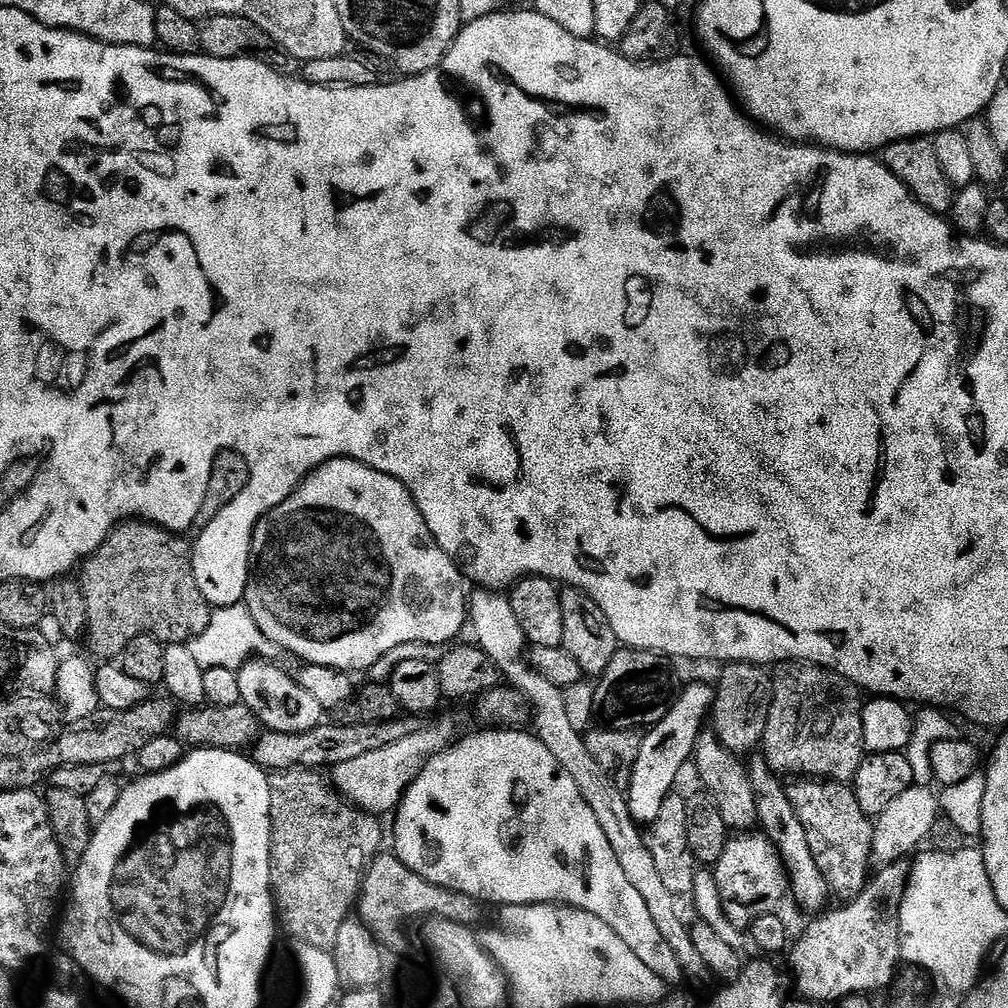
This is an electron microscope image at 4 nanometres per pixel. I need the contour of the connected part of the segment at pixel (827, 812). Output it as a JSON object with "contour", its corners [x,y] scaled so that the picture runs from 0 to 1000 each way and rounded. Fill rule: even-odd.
{"contour":[[[809,772],[787,773],[781,784],[796,819],[800,819],[808,855],[812,855],[822,882],[837,892],[834,894],[848,893],[862,876],[861,860],[867,856],[865,836],[869,827],[866,814],[851,800],[848,785],[837,776],[814,776]]]}

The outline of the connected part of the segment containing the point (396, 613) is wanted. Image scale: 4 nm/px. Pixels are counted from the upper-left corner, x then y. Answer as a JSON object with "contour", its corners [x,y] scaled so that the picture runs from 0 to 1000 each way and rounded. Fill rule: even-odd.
{"contour":[[[336,452],[333,456],[325,456],[317,464],[313,464],[305,474],[296,481],[296,483],[290,487],[288,494],[284,494],[284,498],[280,498],[273,506],[266,508],[261,514],[254,520],[254,525],[250,527],[250,562],[248,567],[248,574],[246,577],[246,584],[242,586],[241,598],[246,601],[246,608],[252,613],[252,617],[256,621],[256,625],[260,625],[260,629],[264,629],[264,633],[268,637],[272,637],[275,644],[287,647],[290,651],[295,651],[295,656],[303,659],[314,659],[320,663],[330,663],[332,667],[343,667],[346,669],[354,669],[360,665],[368,665],[373,658],[383,649],[386,649],[392,642],[402,641],[404,638],[419,638],[434,641],[441,641],[440,639],[447,640],[452,630],[455,629],[459,623],[462,623],[462,616],[466,611],[466,591],[462,586],[460,588],[460,579],[462,580],[462,572],[448,555],[441,550],[435,542],[435,538],[431,534],[431,530],[427,530],[427,522],[423,522],[423,514],[419,514],[419,510],[415,506],[415,502],[411,498],[411,494],[407,490],[407,486],[403,486],[403,482],[399,482],[399,478],[395,478],[395,474],[387,474],[383,470],[379,470],[375,466],[371,466],[367,462],[363,462],[359,458],[354,456],[345,456],[341,452]]]}

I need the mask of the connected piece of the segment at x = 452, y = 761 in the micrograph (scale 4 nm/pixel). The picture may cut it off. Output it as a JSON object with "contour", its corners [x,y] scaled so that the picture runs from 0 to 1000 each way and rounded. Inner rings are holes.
{"contour":[[[490,724],[476,726],[464,734],[455,733],[449,737],[448,741],[437,746],[430,754],[426,754],[425,759],[413,770],[412,776],[405,781],[401,794],[391,807],[391,813],[393,813],[392,848],[396,849],[397,854],[407,863],[411,863],[429,877],[469,889],[471,893],[477,895],[485,893],[488,897],[504,897],[500,899],[558,897],[564,901],[581,903],[585,907],[589,907],[589,911],[597,911],[597,915],[601,915],[601,919],[605,919],[605,923],[609,923],[609,927],[613,927],[613,931],[617,931],[617,935],[621,935],[621,938],[625,938],[625,942],[629,942],[629,946],[633,946],[633,951],[639,957],[645,958],[645,962],[649,962],[649,966],[653,966],[653,970],[657,970],[660,977],[680,975],[679,959],[677,954],[673,954],[673,946],[669,946],[669,942],[665,940],[661,931],[657,931],[657,926],[649,916],[649,911],[645,909],[645,903],[642,902],[637,887],[633,887],[633,883],[629,883],[629,879],[625,879],[625,874],[621,871],[617,858],[613,856],[613,847],[609,847],[601,827],[597,824],[597,819],[593,819],[593,812],[589,812],[589,804],[585,804],[585,800],[581,800],[581,792],[577,792],[577,784],[573,784],[569,772],[565,772],[562,768],[562,764],[558,764],[554,760],[554,756],[549,754],[548,749],[540,745],[539,738],[533,735],[531,729],[495,728]]]}

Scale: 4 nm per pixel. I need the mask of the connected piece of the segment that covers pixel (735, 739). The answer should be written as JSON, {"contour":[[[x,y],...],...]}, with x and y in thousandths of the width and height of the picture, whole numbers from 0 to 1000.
{"contour":[[[723,658],[719,663],[722,664],[715,669],[714,680],[711,678],[708,683],[704,718],[710,731],[722,744],[740,750],[757,737],[769,689],[768,675],[762,672],[763,664],[752,659]]]}

